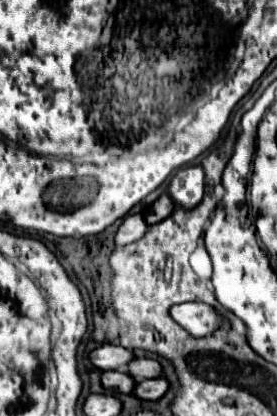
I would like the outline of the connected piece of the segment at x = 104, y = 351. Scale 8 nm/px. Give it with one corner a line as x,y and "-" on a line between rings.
103,343
89,353
89,361
101,371
123,369
131,359
133,359
133,353
129,349
113,345
113,343

